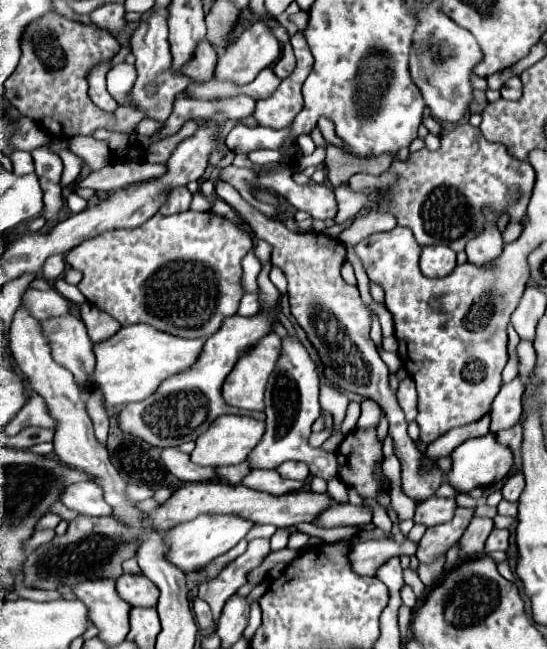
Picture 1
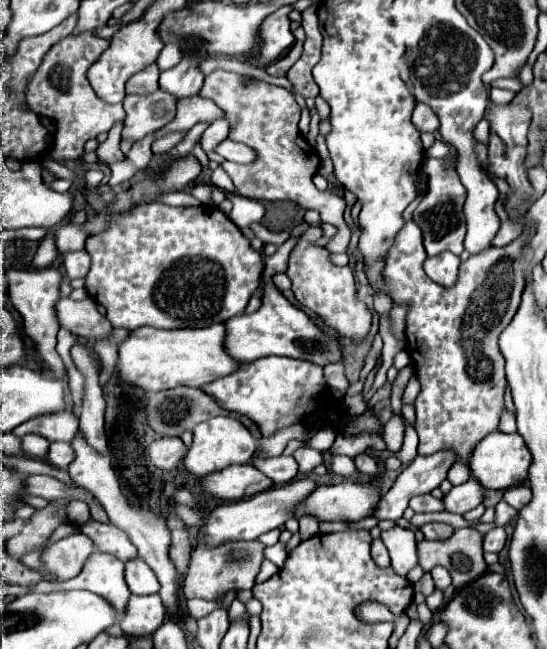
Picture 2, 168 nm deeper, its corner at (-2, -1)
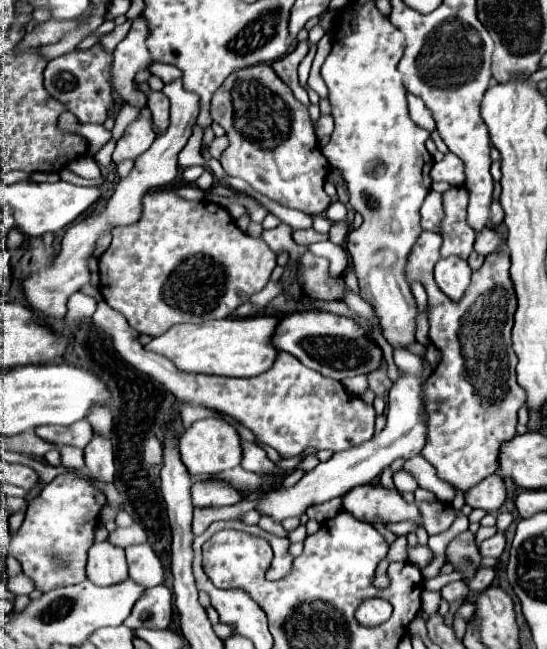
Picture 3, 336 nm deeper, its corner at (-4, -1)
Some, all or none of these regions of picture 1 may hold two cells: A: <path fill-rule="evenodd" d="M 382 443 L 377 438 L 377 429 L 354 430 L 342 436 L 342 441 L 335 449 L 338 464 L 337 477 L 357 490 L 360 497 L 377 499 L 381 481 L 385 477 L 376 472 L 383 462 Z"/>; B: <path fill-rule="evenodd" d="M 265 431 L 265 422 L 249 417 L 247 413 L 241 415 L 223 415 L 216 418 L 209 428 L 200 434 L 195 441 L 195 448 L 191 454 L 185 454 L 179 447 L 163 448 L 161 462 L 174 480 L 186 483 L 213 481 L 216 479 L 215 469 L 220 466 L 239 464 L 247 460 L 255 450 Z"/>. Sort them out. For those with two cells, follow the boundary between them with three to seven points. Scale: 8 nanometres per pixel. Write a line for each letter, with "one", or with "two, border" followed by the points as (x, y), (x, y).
A: one
B: two, border (190, 455), (189, 457), (196, 464), (210, 466), (214, 469)

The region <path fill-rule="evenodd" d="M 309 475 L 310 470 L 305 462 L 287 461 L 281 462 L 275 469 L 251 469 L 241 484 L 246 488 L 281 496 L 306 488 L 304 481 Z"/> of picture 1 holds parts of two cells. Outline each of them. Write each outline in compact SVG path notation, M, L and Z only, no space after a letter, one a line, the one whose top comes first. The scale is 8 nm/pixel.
M301 461L281 462L275 469L281 478L290 480L305 481L310 475L308 465Z
M251 469L251 472L242 480L241 484L246 488L252 488L267 494L281 496L288 492L306 488L304 481L281 478L276 469Z

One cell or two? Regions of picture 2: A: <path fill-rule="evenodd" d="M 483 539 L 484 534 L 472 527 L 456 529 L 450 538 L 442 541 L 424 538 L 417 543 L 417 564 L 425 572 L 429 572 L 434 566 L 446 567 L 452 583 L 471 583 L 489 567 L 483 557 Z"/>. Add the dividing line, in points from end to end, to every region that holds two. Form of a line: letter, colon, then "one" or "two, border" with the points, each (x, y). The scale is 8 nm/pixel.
A: one

